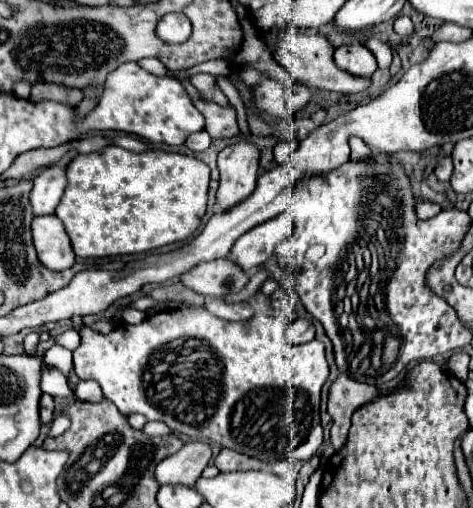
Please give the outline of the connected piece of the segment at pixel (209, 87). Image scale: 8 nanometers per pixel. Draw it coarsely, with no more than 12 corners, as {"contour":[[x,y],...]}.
{"contour":[[205,73],[193,75],[191,85],[207,101],[227,105],[217,79]]}

